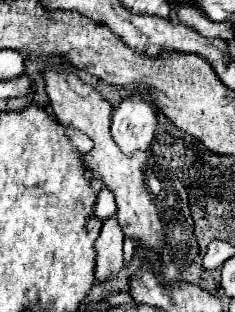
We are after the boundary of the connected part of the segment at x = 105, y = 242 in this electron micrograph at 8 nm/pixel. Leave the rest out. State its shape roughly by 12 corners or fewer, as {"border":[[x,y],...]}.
{"border":[[104,221],[96,249],[96,283],[122,269],[122,229]]}

